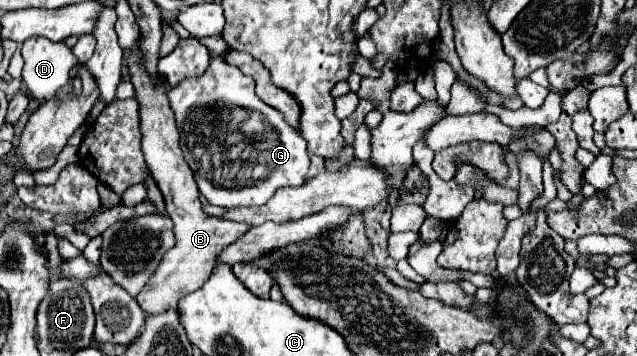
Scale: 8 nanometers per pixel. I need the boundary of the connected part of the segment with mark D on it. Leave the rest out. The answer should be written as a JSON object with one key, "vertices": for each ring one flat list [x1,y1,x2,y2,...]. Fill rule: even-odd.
{"vertices":[[30,38,22,44,22,58,24,58,24,70,22,70,22,80,28,90,28,94,38,100,40,104,52,100,58,90,64,86,72,86,72,92,80,96,80,78,72,76,72,70,78,66,78,58,72,54,72,50,64,42,50,42,46,38]]}

